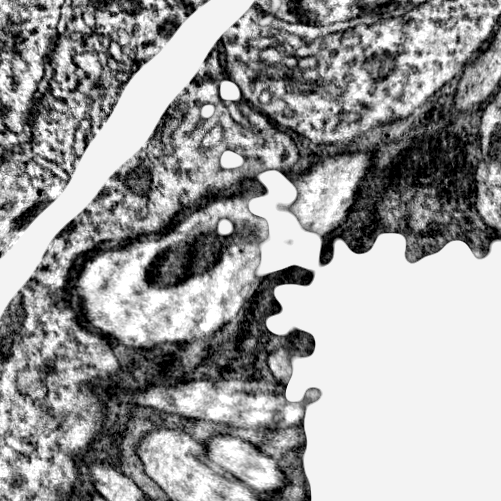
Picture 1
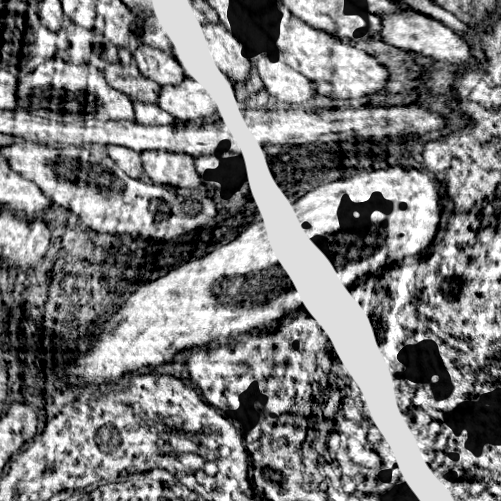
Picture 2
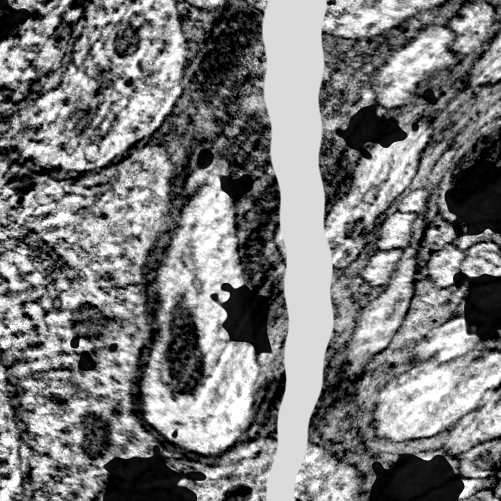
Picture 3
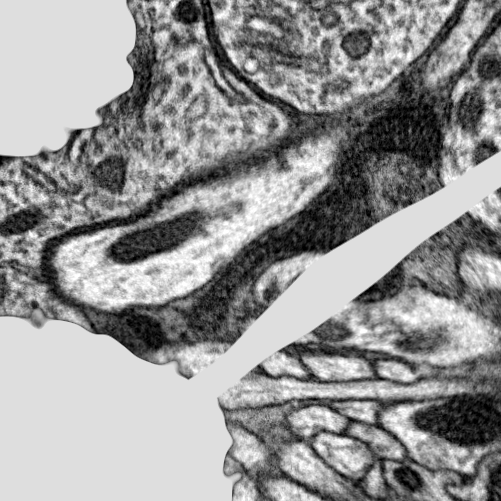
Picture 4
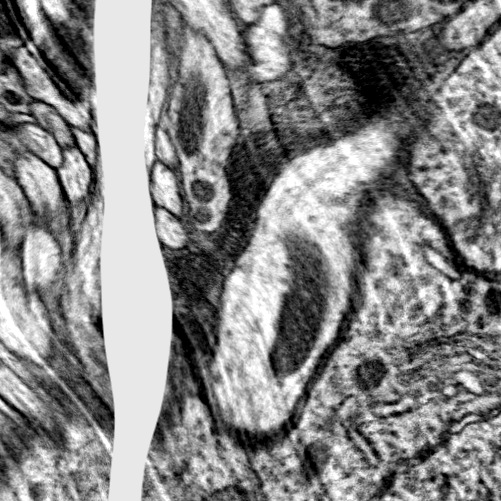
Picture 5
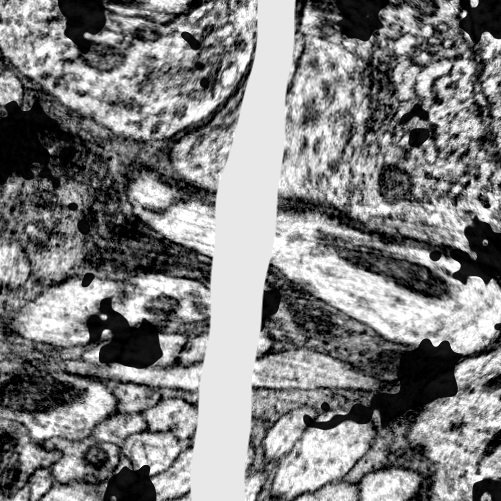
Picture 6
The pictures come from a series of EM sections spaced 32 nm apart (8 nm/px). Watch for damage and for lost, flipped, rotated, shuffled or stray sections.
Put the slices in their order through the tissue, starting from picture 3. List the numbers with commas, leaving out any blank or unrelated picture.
3, 6, 4, 1, 5, 2

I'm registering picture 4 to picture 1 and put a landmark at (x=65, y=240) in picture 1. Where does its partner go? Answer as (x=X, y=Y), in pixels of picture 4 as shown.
(x=39, y=230)

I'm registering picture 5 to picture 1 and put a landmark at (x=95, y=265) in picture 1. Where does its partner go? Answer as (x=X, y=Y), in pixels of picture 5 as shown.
(x=278, y=425)

